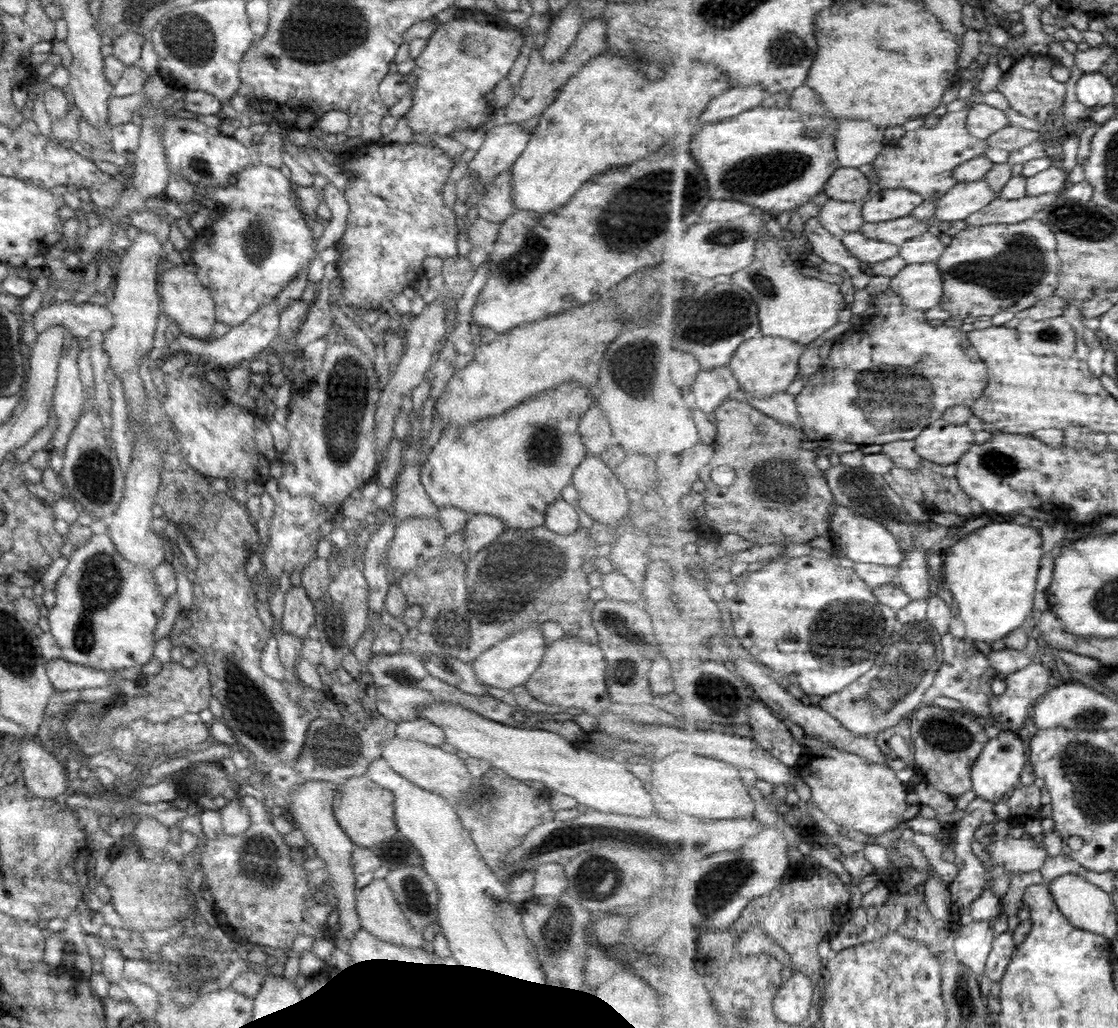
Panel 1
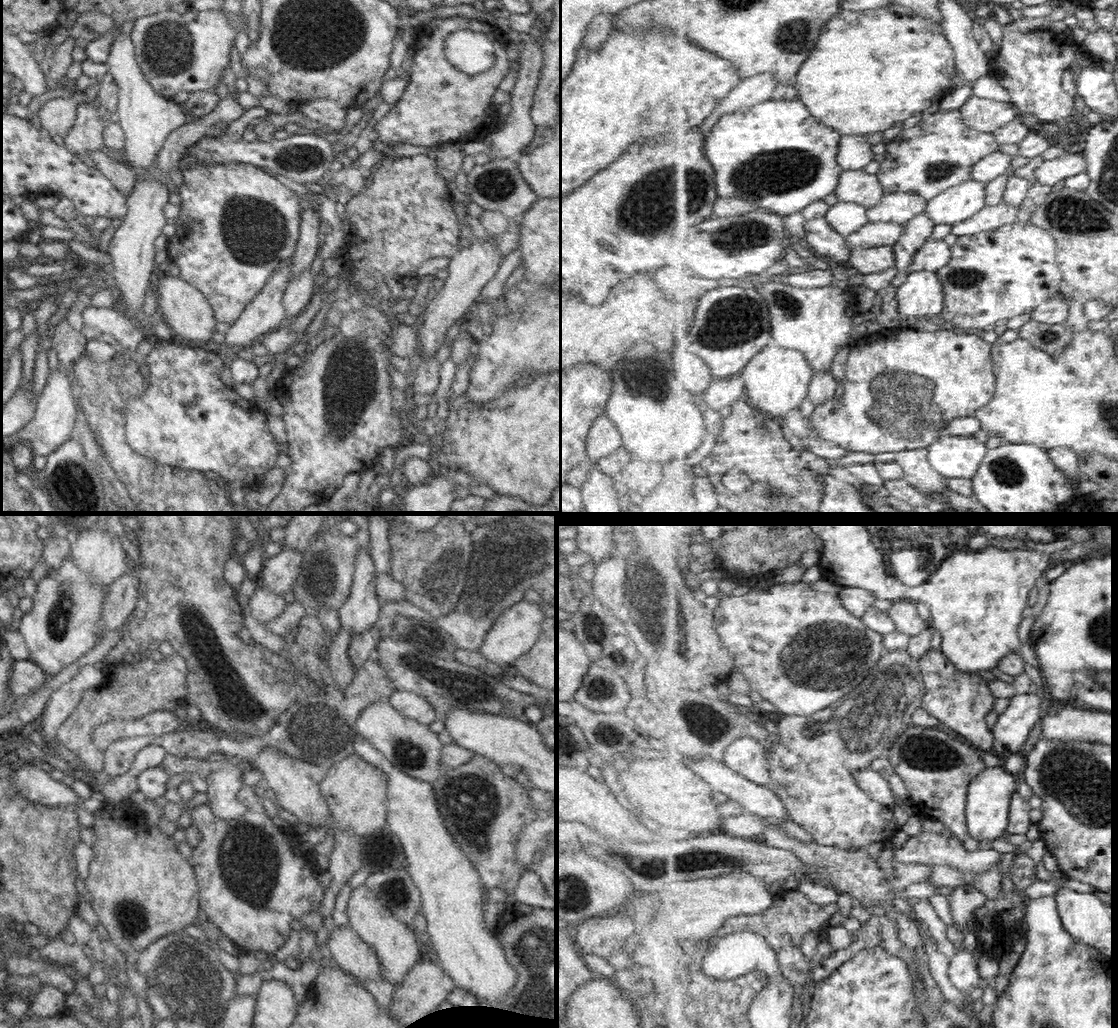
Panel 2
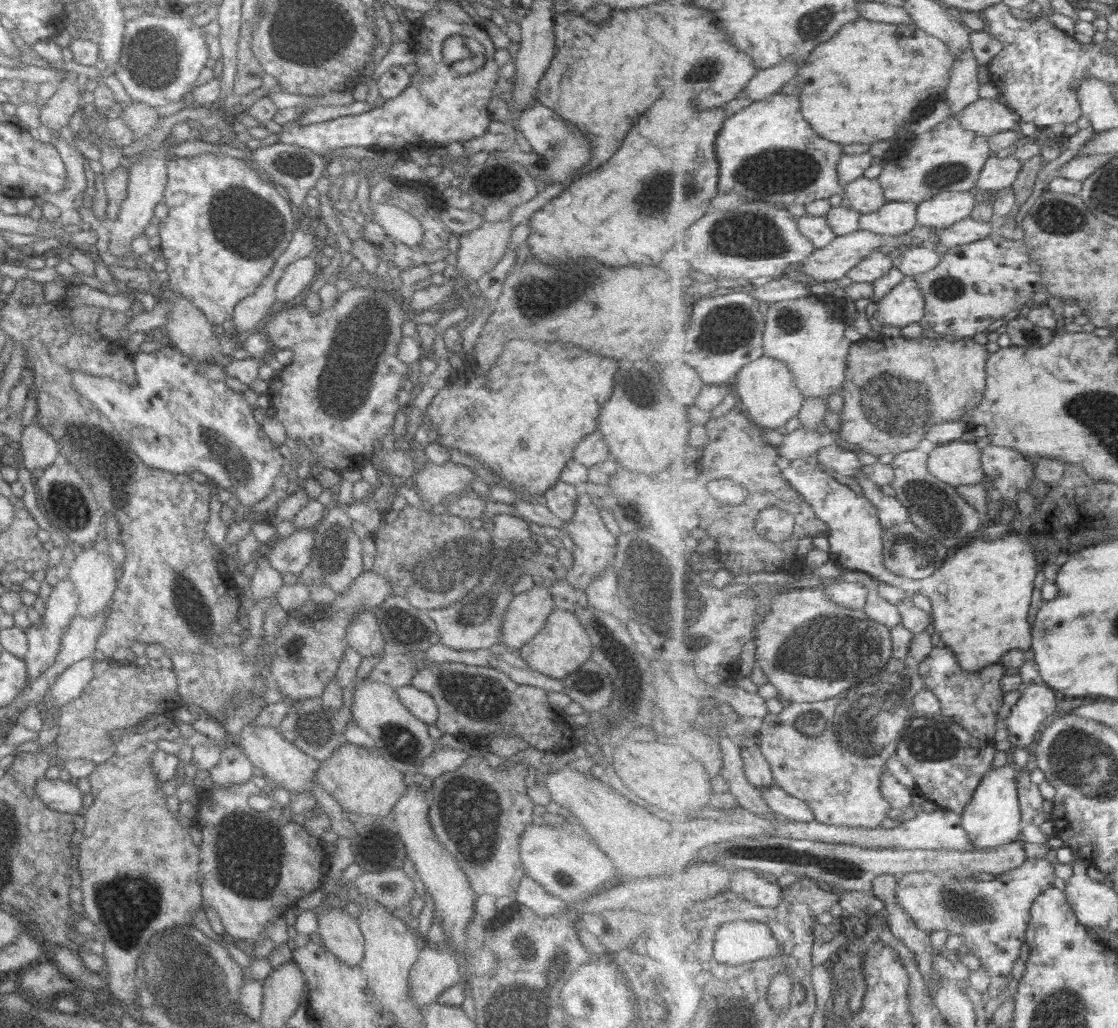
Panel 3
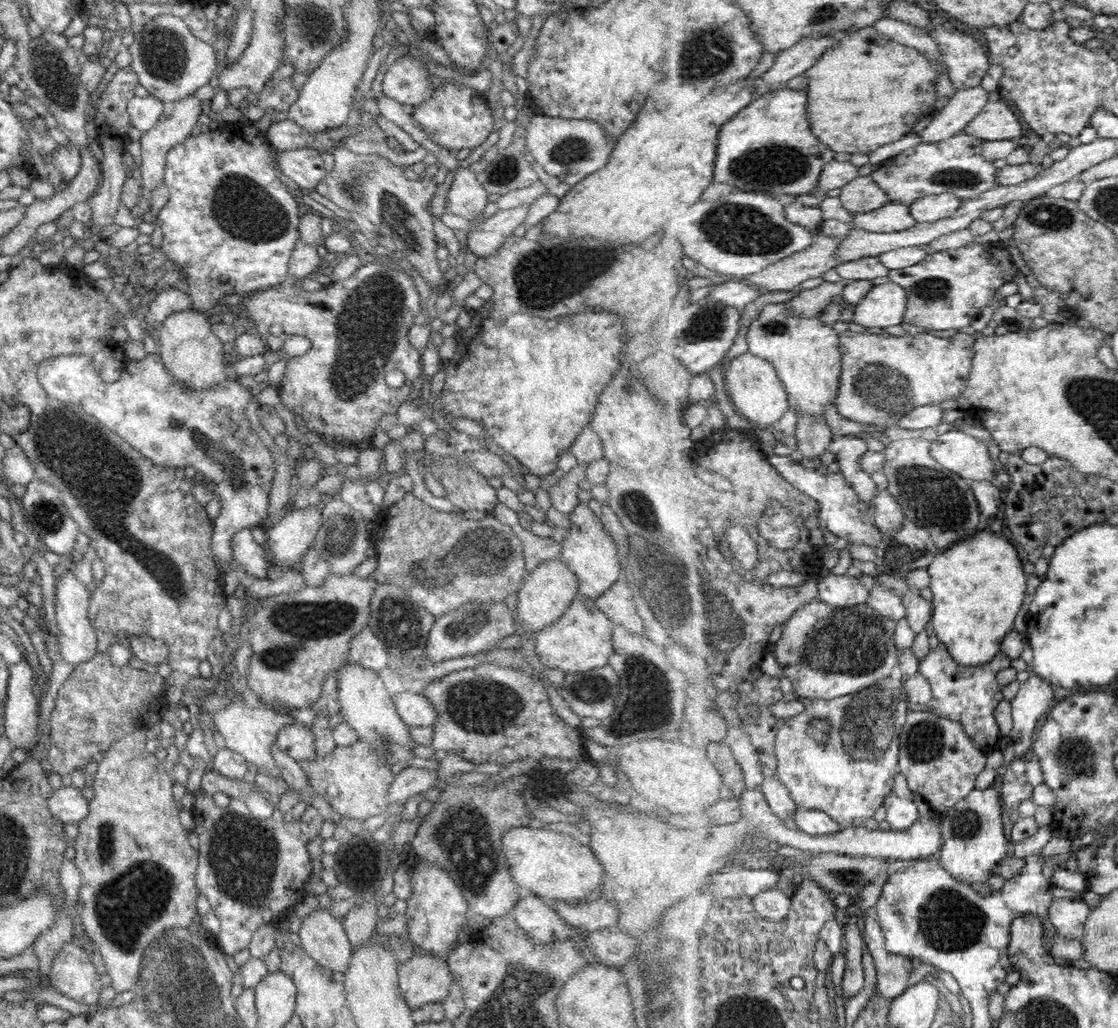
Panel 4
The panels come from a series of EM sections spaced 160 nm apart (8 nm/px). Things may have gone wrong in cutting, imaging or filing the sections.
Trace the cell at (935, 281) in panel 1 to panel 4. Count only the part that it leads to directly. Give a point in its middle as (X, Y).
(885, 307)

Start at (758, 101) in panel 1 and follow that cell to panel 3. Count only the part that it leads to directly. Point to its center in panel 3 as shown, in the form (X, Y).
(766, 83)

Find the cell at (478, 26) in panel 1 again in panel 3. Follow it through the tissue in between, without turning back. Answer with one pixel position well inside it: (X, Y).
(438, 108)

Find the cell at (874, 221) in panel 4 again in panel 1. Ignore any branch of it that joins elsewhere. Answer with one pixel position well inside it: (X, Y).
(887, 205)

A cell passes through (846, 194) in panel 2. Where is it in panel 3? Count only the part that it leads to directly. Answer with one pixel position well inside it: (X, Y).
(866, 195)

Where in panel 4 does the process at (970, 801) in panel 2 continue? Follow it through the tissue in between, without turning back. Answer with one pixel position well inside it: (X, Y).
(973, 843)

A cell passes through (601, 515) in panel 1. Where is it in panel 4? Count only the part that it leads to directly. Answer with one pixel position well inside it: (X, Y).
(591, 554)

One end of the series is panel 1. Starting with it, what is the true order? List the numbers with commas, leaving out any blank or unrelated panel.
1, 2, 3, 4

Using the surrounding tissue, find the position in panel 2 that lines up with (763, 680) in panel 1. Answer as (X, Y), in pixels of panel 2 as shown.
(746, 700)

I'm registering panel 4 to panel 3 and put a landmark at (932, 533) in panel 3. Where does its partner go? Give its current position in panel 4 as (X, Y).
(932, 516)

